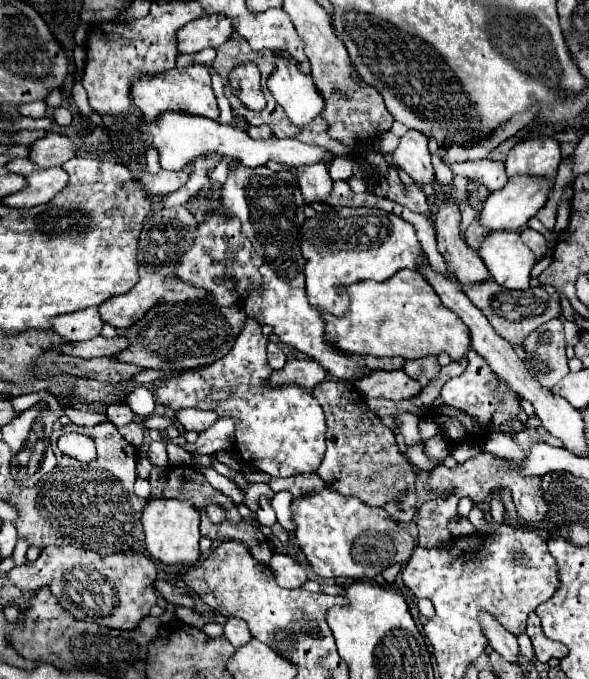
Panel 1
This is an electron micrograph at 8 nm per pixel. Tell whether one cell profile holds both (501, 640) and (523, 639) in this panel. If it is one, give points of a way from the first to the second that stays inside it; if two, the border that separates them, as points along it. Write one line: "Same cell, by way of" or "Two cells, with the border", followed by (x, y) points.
Two cells, with the border (517, 637), (520, 652), (522, 654), (523, 664)

